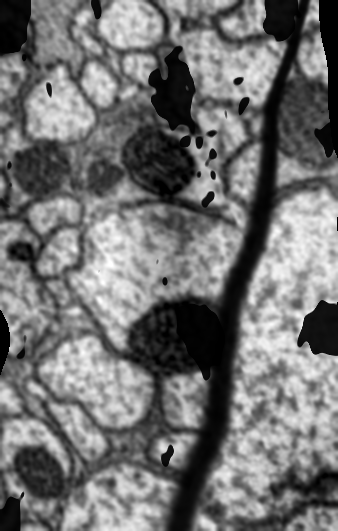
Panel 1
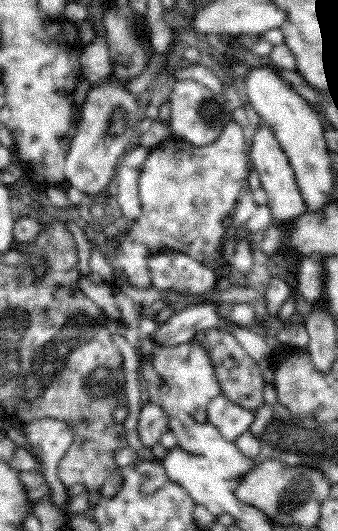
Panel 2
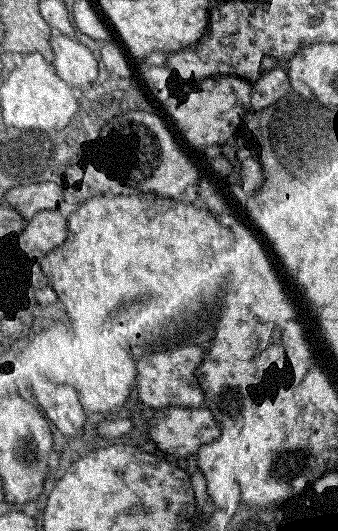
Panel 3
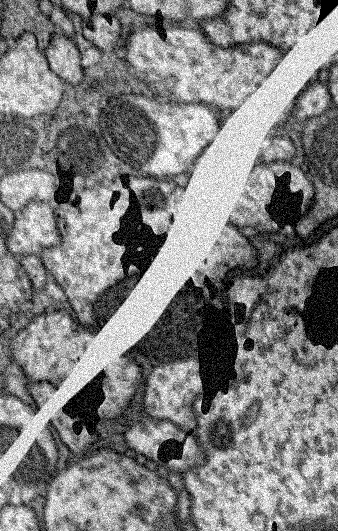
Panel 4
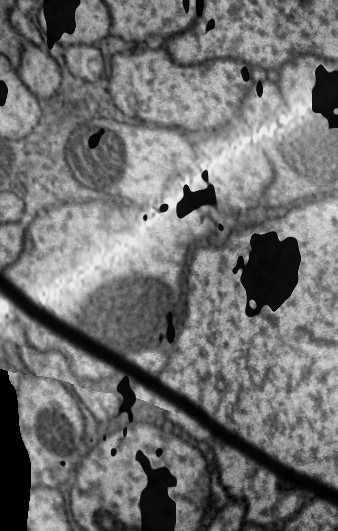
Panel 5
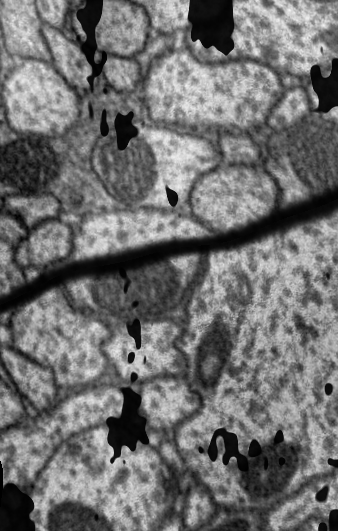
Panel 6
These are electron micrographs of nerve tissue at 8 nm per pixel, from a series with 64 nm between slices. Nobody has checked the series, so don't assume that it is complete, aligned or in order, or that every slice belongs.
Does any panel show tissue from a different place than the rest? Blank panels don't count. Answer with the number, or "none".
2

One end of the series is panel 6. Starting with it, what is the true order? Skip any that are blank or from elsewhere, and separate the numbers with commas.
6, 3, 5, 1, 4

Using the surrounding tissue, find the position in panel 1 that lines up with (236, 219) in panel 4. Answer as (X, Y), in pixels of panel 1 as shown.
(242, 193)

